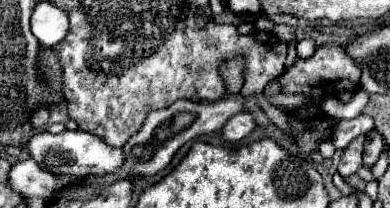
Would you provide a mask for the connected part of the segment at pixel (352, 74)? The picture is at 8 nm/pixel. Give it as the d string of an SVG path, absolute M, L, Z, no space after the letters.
M322 46L308 60L298 60L290 66L282 78L280 88L292 94L306 94L320 86L322 82L340 80L346 88L356 90L360 78L360 68L342 50L342 46Z

